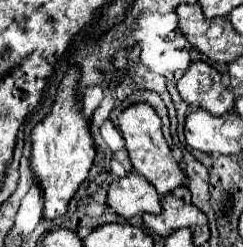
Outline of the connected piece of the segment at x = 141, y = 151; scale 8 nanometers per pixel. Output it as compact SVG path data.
M133 103L125 111L119 113L119 131L125 139L125 149L129 151L129 159L133 163L133 169L141 173L159 195L171 193L175 187L181 187L185 183L185 173L175 163L171 149L165 143L165 137L161 133L161 119L155 113L155 109L147 103Z

